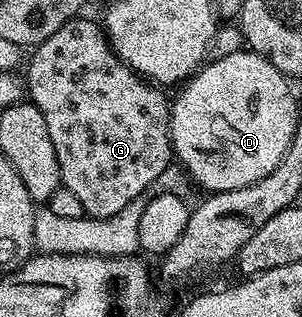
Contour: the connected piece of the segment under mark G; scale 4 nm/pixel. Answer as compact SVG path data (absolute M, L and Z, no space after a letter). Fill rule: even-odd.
M80 17L69 20L65 25L61 25L61 29L57 29L57 33L53 33L53 37L49 37L30 52L31 64L27 67L27 79L25 75L25 91L30 102L35 103L37 109L41 109L41 117L45 117L45 125L49 129L49 141L53 141L53 153L57 153L60 184L69 188L81 201L84 216L109 218L120 212L125 205L128 205L129 201L133 200L133 197L141 194L151 182L160 176L161 171L167 167L167 164L172 162L171 109L169 99L166 99L159 92L162 90L156 84L144 79L142 75L138 75L132 67L126 67L112 51L111 44L107 42L107 36L102 26L96 20L94 23L93 20L87 18Z

